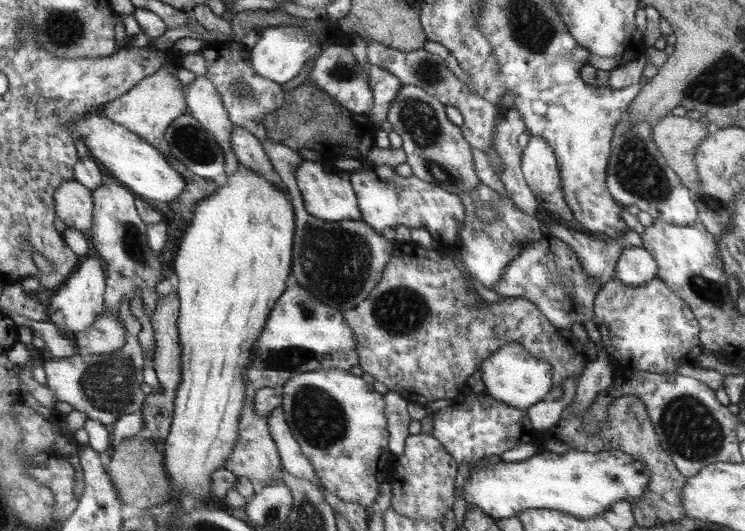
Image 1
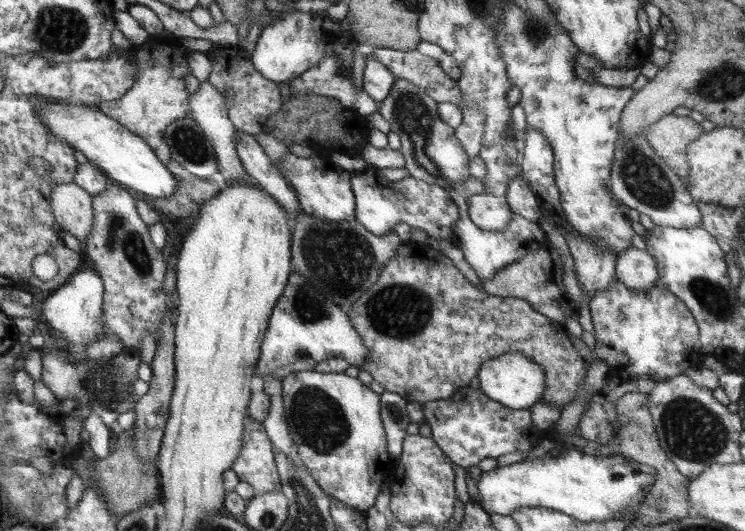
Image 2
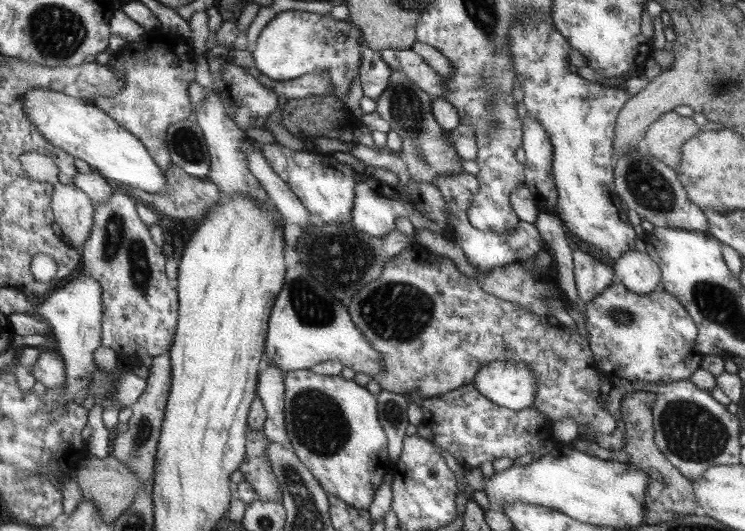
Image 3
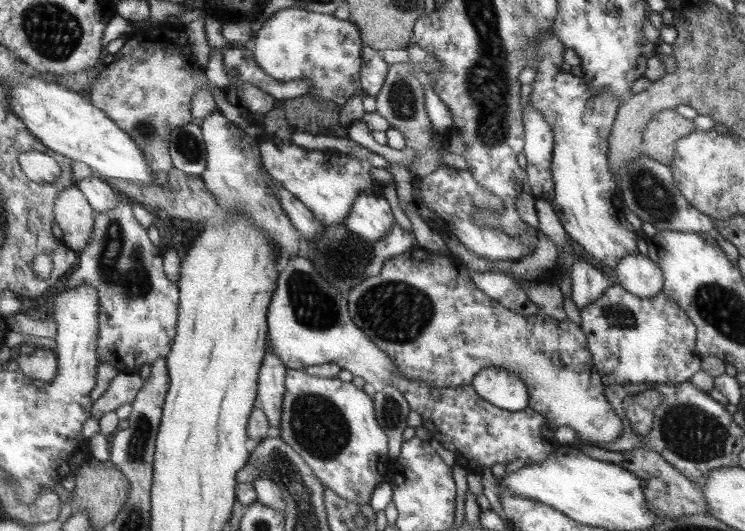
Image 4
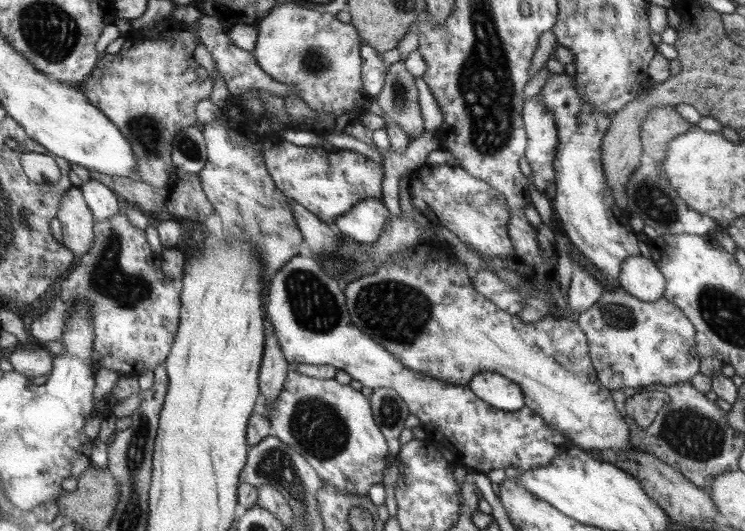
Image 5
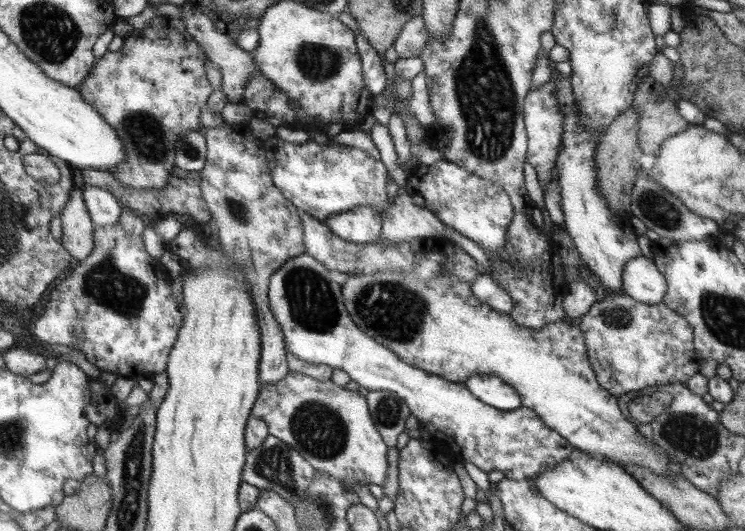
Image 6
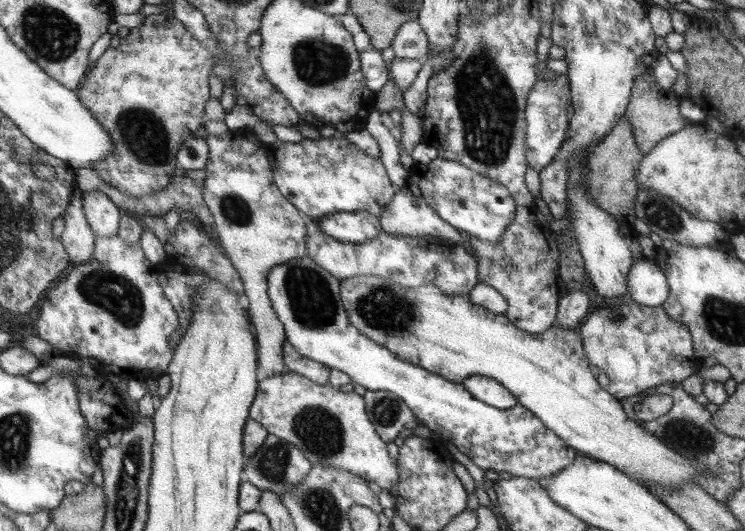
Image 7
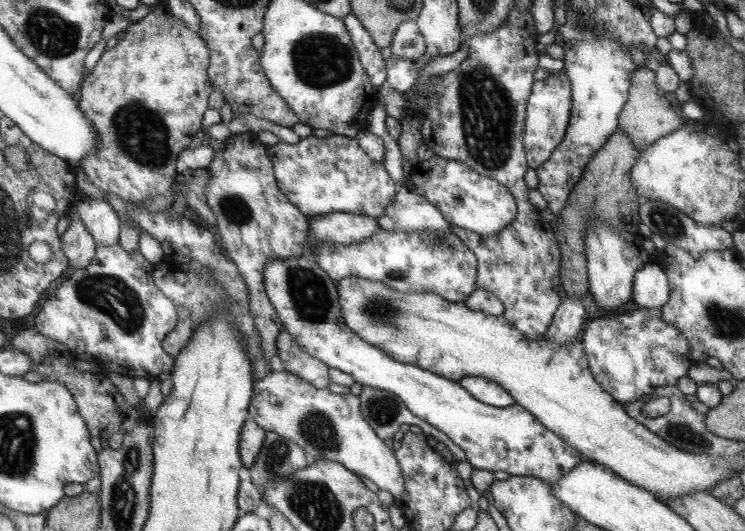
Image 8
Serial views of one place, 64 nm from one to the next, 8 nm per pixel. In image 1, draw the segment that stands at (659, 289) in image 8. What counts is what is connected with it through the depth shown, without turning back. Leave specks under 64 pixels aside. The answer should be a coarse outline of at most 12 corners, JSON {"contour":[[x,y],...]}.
{"contour":[[643,247],[622,250],[615,279],[644,286],[658,274],[658,261]]}

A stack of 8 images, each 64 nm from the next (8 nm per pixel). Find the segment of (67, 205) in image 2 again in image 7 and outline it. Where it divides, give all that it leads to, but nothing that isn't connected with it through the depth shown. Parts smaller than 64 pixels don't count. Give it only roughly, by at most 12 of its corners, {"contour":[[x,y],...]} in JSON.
{"contour":[[83,193],[64,211],[63,248],[80,265],[95,255]]}

